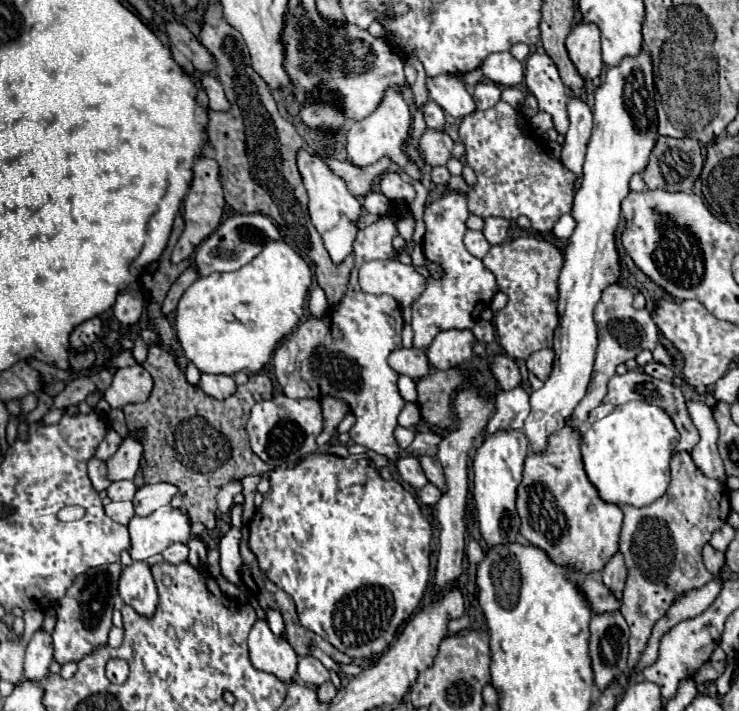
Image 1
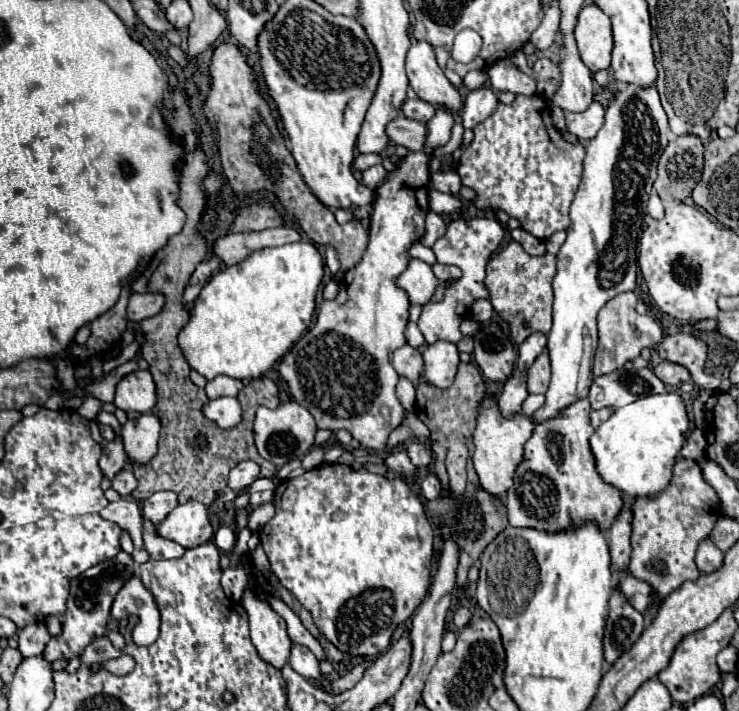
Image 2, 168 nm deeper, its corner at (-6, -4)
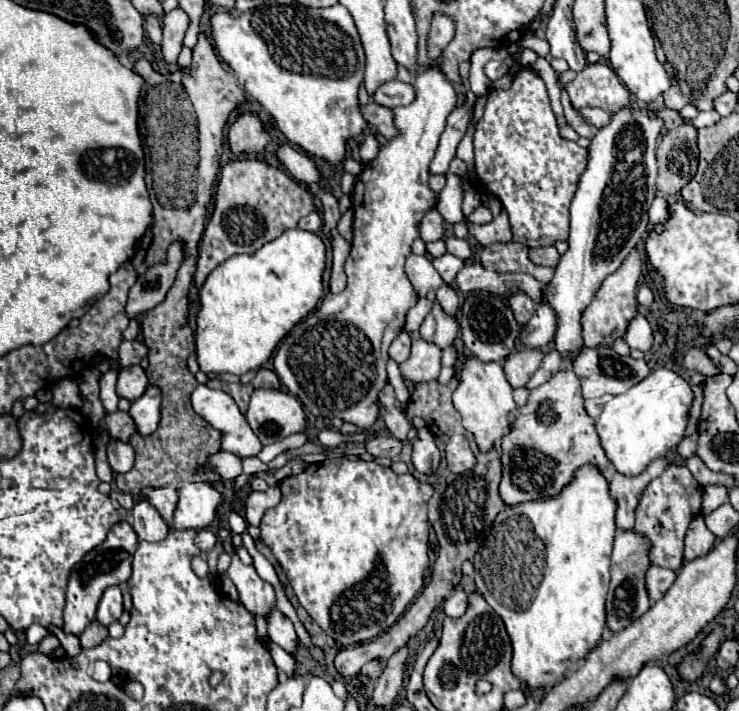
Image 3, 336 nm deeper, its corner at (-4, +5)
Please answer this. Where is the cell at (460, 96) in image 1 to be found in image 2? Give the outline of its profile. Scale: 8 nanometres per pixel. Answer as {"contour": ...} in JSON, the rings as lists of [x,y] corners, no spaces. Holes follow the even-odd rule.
{"contour":[[[416,41],[406,55],[406,73],[410,87],[416,95],[432,105],[444,105],[450,111],[460,109],[460,95],[446,79],[444,71],[436,63],[436,55],[430,43]]]}

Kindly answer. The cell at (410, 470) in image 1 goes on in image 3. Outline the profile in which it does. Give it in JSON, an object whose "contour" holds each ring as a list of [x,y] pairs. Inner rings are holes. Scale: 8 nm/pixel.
{"contour":[[[374,436],[366,442],[366,450],[374,458],[396,458],[402,450],[402,442],[392,436]]]}

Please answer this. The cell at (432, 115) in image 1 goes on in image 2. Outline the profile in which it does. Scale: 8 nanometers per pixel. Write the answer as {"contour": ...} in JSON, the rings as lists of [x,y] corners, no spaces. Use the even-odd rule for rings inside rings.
{"contour":[[[406,99],[400,105],[400,111],[404,117],[408,119],[416,119],[416,121],[428,121],[434,115],[434,105],[422,101],[422,99]]]}

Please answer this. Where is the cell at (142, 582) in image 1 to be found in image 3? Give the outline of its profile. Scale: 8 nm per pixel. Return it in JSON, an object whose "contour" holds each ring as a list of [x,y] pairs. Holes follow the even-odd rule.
{"contour":[[[110,586],[104,594],[102,600],[98,604],[98,614],[96,620],[104,626],[110,626],[112,622],[116,622],[122,614],[122,592],[118,586]]]}

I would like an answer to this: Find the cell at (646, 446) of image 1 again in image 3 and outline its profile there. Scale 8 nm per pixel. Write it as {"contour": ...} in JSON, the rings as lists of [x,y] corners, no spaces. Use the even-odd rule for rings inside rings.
{"contour":[[[666,368],[654,370],[640,384],[606,402],[596,420],[596,432],[614,468],[624,476],[638,476],[652,460],[666,456],[668,450],[684,438],[690,402],[690,384]]]}

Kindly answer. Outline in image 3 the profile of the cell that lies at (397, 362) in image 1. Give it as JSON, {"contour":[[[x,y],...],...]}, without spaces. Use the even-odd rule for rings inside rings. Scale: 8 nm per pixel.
{"contour":[[[402,330],[402,332],[394,338],[394,342],[390,344],[388,354],[390,354],[392,360],[396,360],[398,364],[402,364],[402,362],[408,360],[408,356],[410,356],[410,346],[412,346],[412,340],[410,340],[408,332]]]}

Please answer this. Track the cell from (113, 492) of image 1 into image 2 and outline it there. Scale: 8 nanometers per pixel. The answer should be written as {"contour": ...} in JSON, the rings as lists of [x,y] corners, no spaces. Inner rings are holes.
{"contour":[[[124,467],[120,473],[116,473],[116,477],[112,479],[112,487],[120,495],[130,495],[136,489],[136,477],[132,475],[132,469]]]}

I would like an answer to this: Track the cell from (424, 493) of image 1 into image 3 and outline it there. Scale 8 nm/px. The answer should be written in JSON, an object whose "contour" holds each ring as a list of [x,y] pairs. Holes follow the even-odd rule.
{"contour":[[[420,440],[412,442],[414,452],[412,452],[412,464],[420,474],[432,474],[440,466],[440,452],[434,444],[434,440]]]}

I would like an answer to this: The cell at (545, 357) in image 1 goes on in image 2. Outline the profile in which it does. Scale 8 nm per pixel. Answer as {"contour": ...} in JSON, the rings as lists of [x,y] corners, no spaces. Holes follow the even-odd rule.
{"contour":[[[548,353],[536,357],[532,367],[528,369],[528,393],[546,393],[550,383],[550,359]]]}

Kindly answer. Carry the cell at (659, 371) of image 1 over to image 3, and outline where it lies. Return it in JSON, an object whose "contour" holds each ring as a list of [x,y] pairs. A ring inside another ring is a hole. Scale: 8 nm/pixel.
{"contour":[[[690,348],[682,354],[682,360],[680,360],[680,366],[686,368],[686,370],[692,370],[692,372],[700,372],[704,376],[714,376],[718,370],[714,368],[714,362],[698,348]]]}

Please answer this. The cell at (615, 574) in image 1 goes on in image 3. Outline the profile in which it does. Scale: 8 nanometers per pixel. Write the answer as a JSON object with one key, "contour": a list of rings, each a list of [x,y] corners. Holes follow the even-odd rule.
{"contour":[[[658,458],[654,460],[642,474],[638,476],[624,476],[614,474],[610,480],[610,496],[616,500],[616,526],[618,530],[632,530],[634,528],[634,510],[638,504],[640,494],[648,486],[650,480],[660,476],[660,472],[666,468],[666,460]]]}

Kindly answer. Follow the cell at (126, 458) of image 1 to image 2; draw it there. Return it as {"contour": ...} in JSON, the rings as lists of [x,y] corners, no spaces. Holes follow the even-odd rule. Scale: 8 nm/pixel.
{"contour":[[[142,413],[134,421],[126,421],[122,425],[122,439],[128,453],[128,459],[146,463],[156,453],[158,433],[160,433],[160,419],[154,413]]]}

